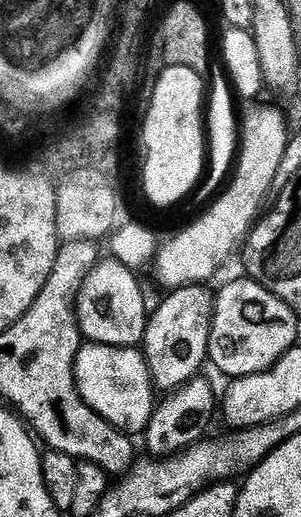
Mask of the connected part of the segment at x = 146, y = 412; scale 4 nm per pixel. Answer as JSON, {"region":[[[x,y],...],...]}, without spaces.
{"region":[[[82,344],[77,353],[77,361],[73,364],[73,375],[77,378],[77,390],[85,403],[93,408],[108,425],[114,425],[126,435],[144,434],[145,428],[153,417],[155,408],[155,386],[149,375],[149,364],[145,361],[144,352],[137,347],[124,345]]]}

